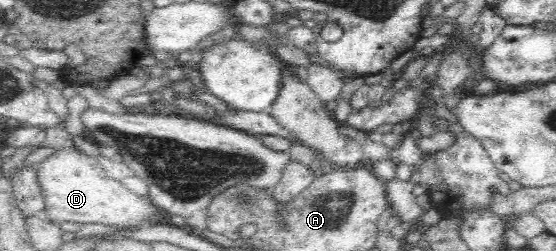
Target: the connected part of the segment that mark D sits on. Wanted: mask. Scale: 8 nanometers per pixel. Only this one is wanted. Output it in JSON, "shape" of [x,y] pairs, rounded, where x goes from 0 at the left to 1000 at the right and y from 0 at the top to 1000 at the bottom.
{"shape":[[[129,586],[106,594],[68,669],[70,737],[77,753],[77,865],[95,888],[124,880],[142,896],[182,892],[207,924],[243,916],[257,892],[286,892],[286,845],[268,789],[234,765],[218,725],[185,685],[183,649],[151,602]]]}

